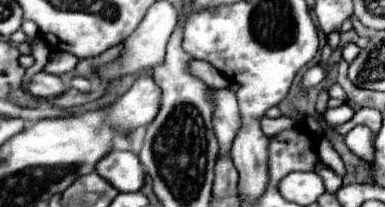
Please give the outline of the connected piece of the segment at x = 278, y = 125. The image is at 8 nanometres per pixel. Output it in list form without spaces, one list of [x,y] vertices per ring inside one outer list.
[[[263,116],[260,126],[266,136],[272,137],[284,130],[297,128],[298,123],[287,116],[281,116],[275,119]]]

